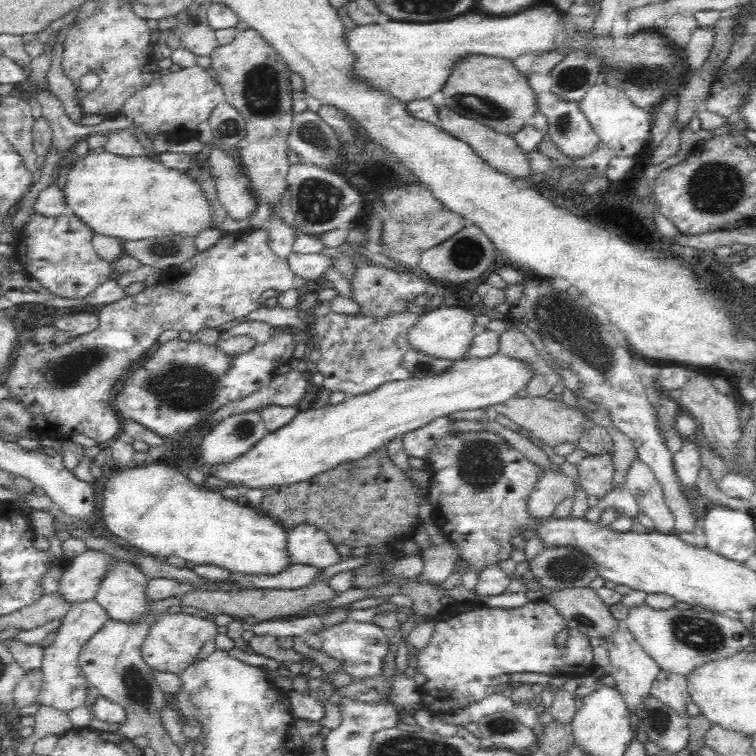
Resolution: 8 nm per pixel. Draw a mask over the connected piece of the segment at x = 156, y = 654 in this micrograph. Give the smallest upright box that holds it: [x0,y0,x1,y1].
[140,612,219,674]

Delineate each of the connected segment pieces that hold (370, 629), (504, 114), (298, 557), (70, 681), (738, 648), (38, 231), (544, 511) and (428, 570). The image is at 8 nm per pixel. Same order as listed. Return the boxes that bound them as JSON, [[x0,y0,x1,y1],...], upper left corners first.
[[319,619,390,683],[441,55,540,135],[287,524,343,569],[37,598,110,713],[624,605,753,678],[20,212,113,299],[530,469,574,518],[420,541,460,586]]

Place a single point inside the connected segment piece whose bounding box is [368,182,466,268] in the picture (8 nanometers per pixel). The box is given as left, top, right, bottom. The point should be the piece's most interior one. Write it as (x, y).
(416, 222)

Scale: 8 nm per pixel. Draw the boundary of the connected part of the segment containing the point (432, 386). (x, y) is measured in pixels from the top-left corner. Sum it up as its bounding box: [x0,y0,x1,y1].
[211,352,534,489]

